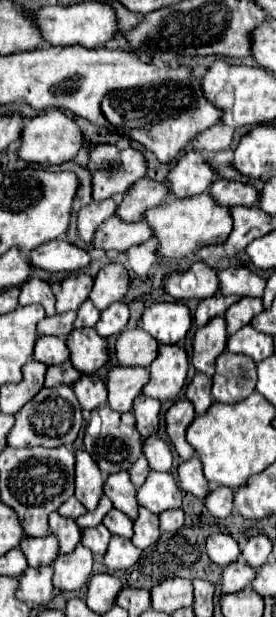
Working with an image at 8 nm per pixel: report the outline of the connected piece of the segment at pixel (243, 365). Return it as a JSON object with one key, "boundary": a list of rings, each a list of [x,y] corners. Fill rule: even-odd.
{"boundary":[[[224,350],[216,360],[216,374],[212,378],[212,398],[216,402],[238,402],[248,398],[256,388],[256,364],[244,354],[232,354]]]}

